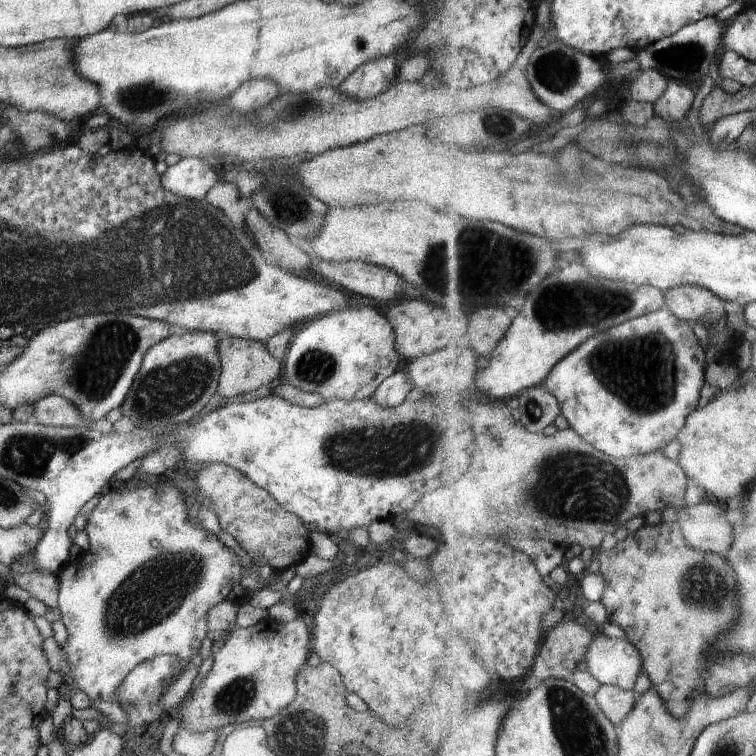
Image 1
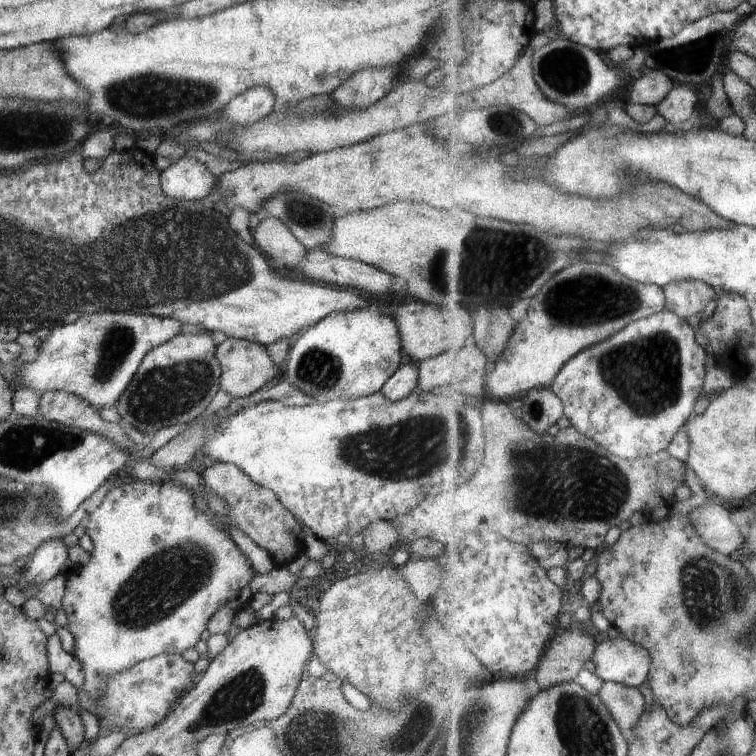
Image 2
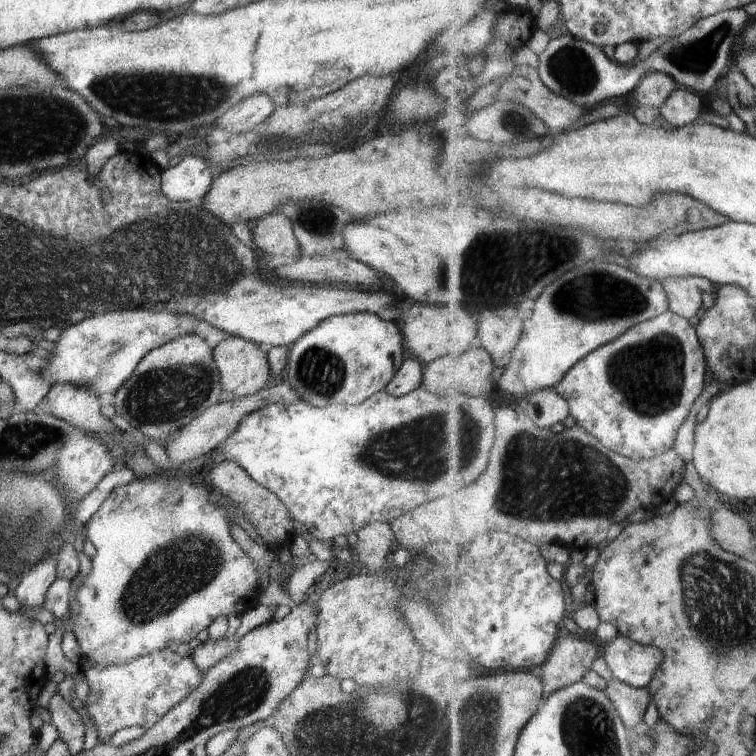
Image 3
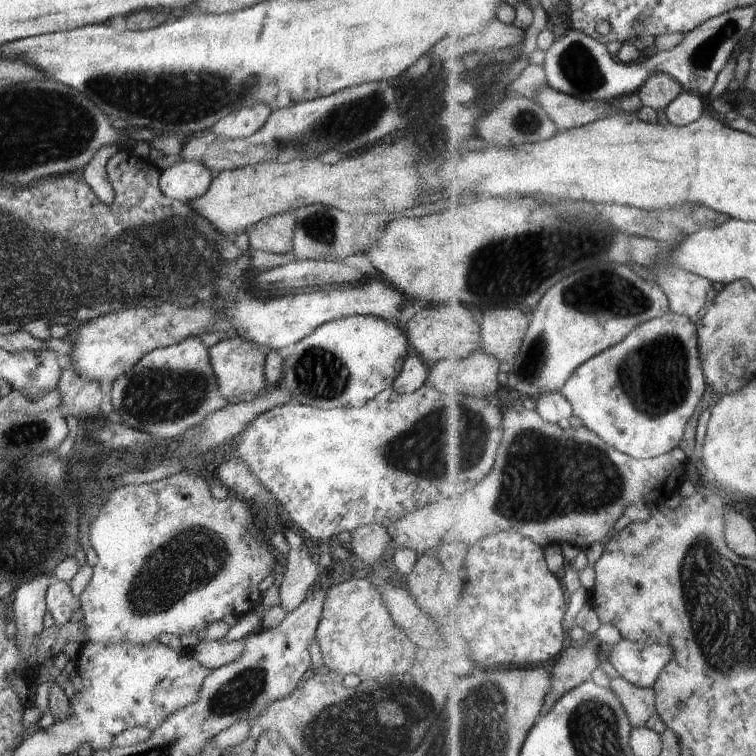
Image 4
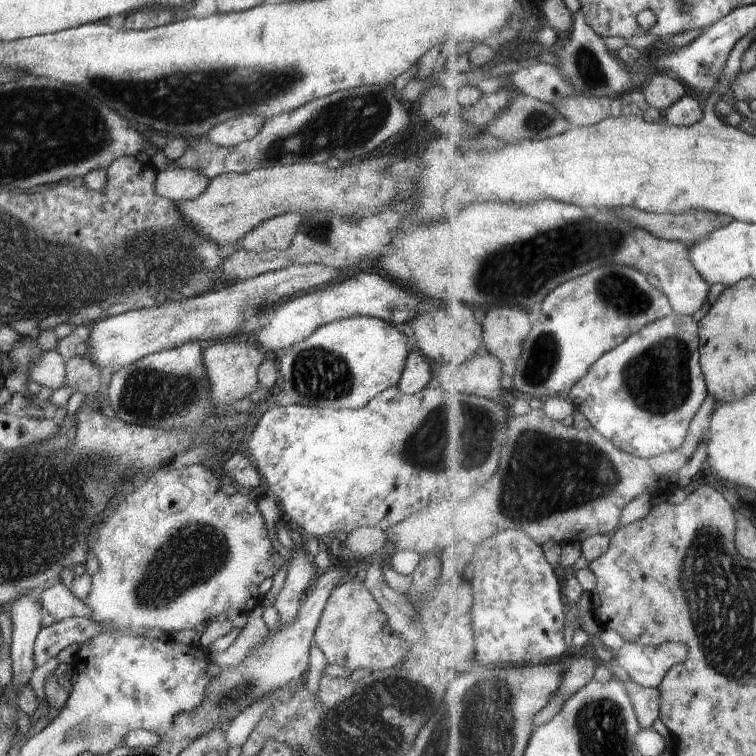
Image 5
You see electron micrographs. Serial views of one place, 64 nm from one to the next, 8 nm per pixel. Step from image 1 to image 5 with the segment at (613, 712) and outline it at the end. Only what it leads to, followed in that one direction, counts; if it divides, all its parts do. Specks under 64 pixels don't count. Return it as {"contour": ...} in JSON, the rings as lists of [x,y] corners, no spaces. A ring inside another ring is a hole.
{"contour":[[[626,681],[626,688],[630,692],[630,698],[637,705],[638,718],[642,720],[642,726],[652,728],[654,722],[662,718],[662,704],[664,704],[662,690],[644,686],[636,681]]]}

